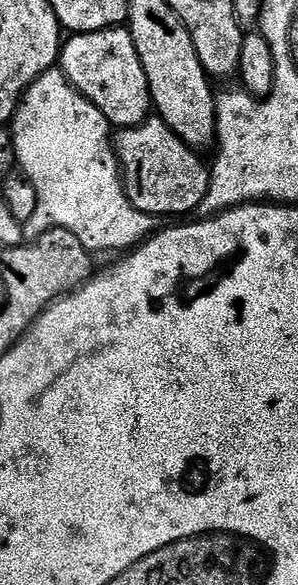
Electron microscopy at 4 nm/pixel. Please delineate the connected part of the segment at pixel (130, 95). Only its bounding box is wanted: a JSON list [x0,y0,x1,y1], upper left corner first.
[59,25,151,128]

